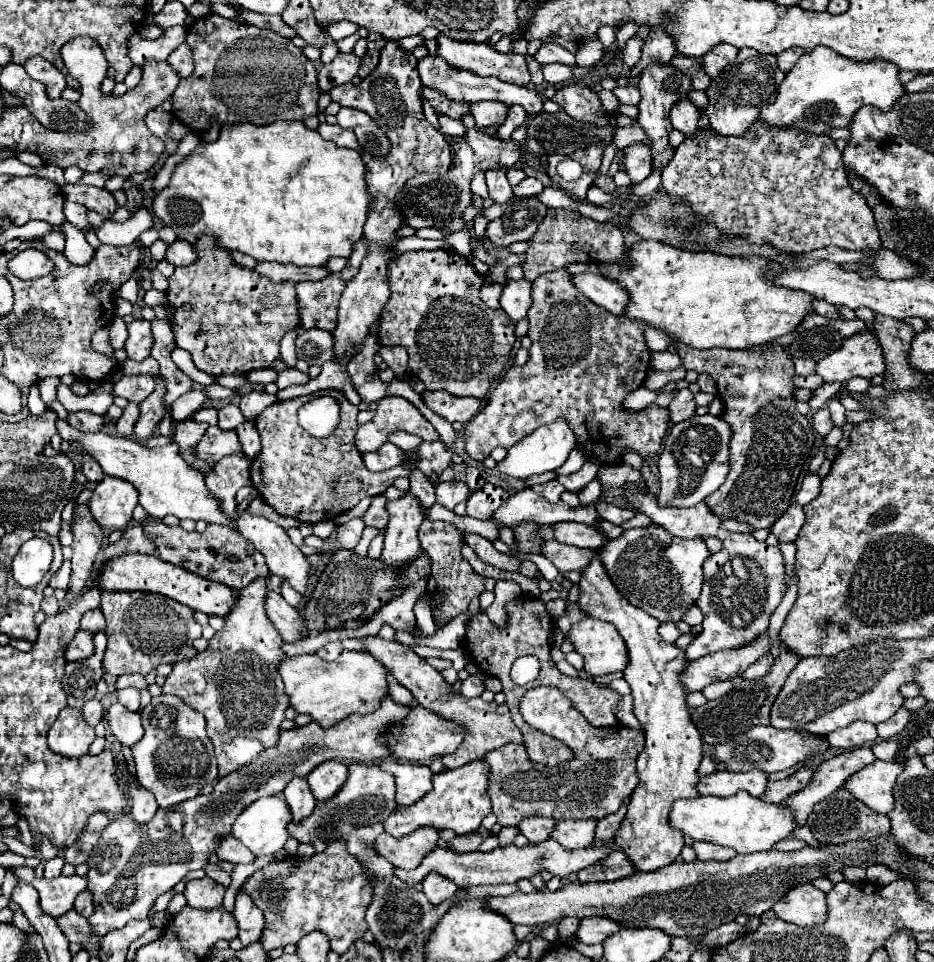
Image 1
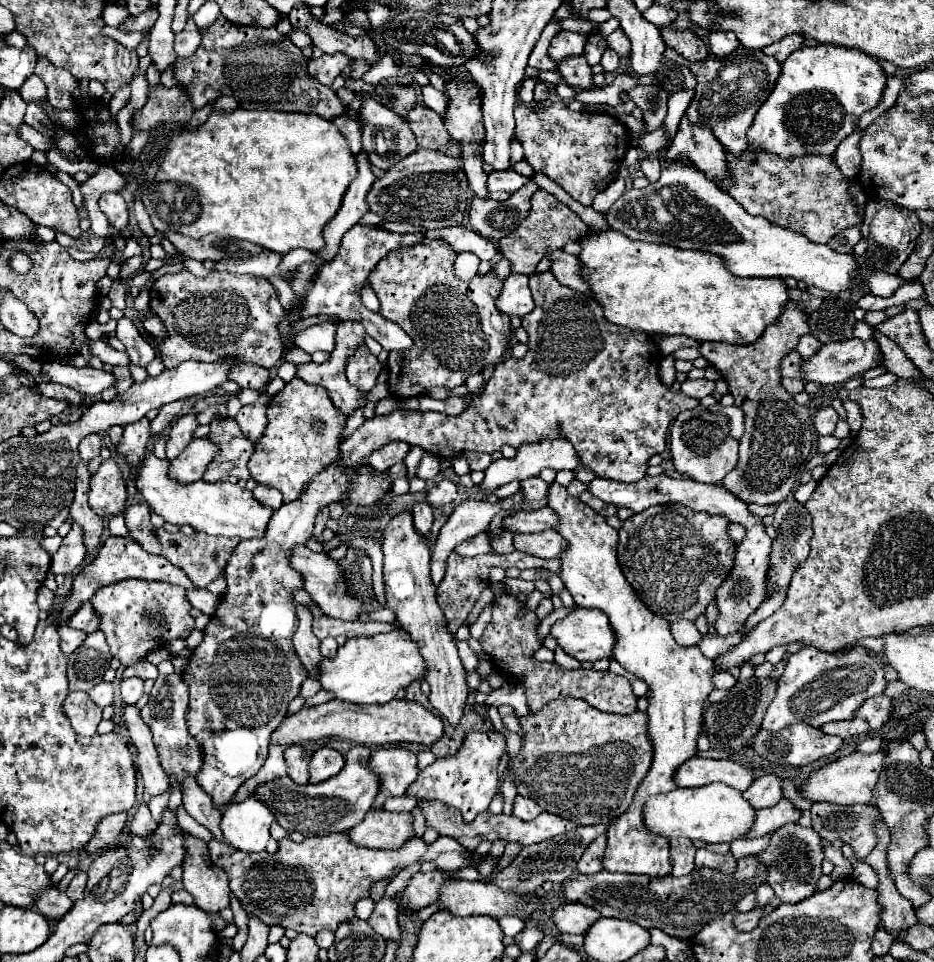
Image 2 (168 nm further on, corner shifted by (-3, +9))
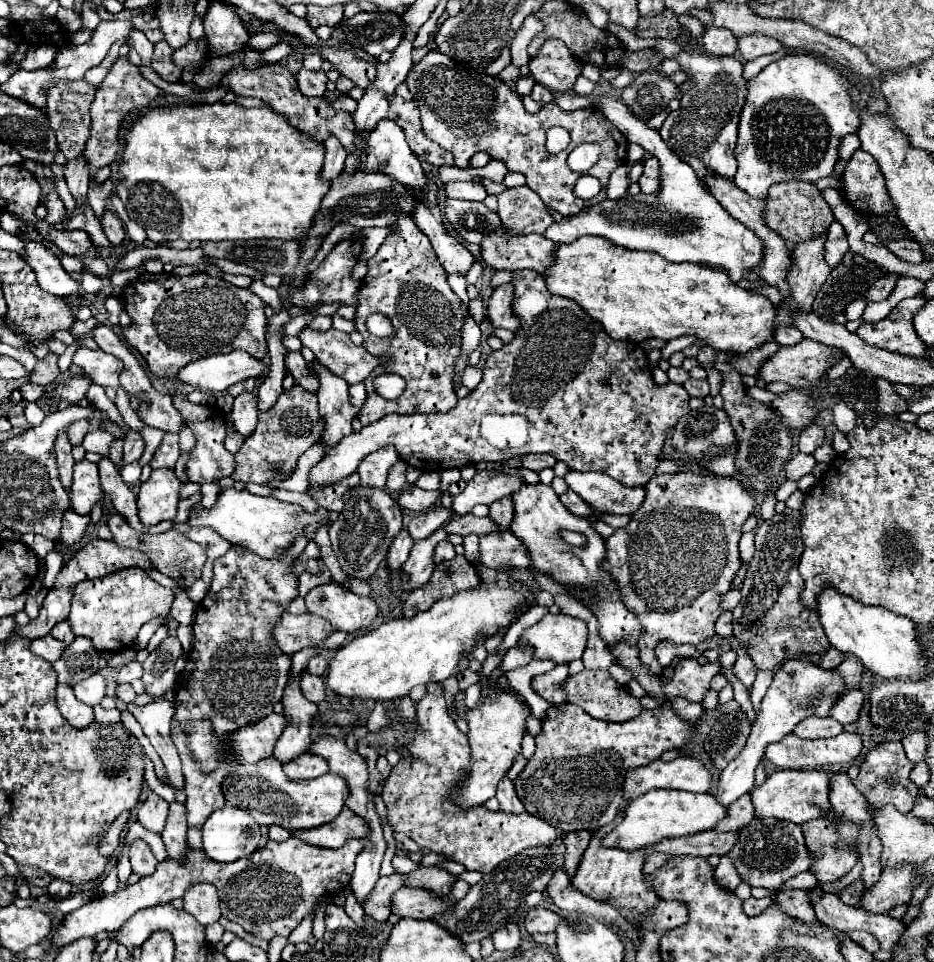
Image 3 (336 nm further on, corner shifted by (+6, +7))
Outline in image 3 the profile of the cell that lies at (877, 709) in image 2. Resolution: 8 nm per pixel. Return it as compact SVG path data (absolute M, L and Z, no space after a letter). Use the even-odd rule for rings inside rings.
M852 688L840 698L840 702L836 702L836 706L830 710L830 716L844 726L854 724L858 722L862 704L864 704L864 694L858 688Z

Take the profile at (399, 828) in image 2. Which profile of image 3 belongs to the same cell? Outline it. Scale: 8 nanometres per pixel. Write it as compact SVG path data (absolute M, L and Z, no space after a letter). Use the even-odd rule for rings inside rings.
M344 808L338 818L326 826L318 826L318 830L302 830L302 834L294 834L304 842L322 848L340 848L352 838L368 838L370 826L364 818L354 814L350 808Z

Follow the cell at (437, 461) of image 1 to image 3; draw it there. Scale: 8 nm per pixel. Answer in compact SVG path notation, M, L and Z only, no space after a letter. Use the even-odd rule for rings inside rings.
M294 384L292 388L282 392L278 402L270 410L260 414L254 434L246 438L242 448L236 452L236 470L232 478L236 482L254 482L262 486L268 486L268 482L272 480L288 480L296 470L298 458L320 440L322 428L324 420L318 414L316 394Z

